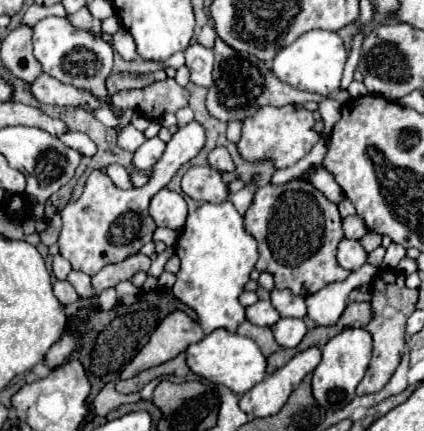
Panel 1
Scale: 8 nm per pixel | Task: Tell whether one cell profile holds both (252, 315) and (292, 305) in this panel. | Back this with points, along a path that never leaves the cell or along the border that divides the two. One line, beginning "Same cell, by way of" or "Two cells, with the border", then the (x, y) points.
Two cells, with the border (270, 300), (271, 304), (277, 309), (277, 312), (279, 312), (280, 317)

